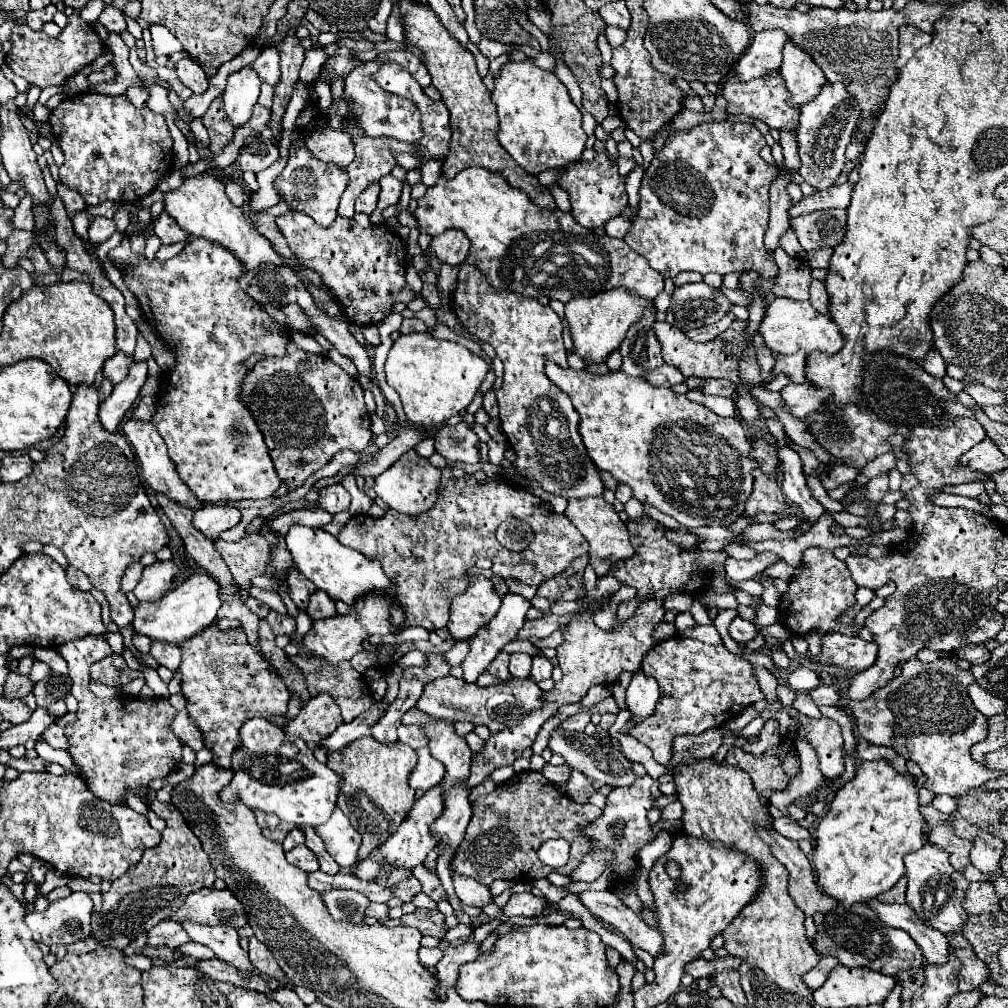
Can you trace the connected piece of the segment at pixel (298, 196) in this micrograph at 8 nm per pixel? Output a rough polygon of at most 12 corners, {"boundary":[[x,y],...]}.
{"boundary":[[292,147],[274,181],[292,211],[330,227],[348,175]]}

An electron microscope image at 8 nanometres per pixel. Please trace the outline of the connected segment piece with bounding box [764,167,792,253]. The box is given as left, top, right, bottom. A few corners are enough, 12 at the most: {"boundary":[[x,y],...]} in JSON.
{"boundary":[[786,171],[770,187],[770,227],[764,245],[770,253],[790,229]]}

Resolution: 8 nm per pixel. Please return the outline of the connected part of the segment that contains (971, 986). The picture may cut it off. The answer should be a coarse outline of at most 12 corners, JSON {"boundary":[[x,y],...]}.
{"boundary":[[956,949],[962,961],[960,991],[980,991],[988,977],[986,965],[970,949]]}

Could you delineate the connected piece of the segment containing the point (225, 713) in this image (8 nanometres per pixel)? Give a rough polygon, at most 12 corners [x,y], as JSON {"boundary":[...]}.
{"boundary":[[242,627],[180,645],[188,713],[230,769],[246,719],[284,715],[286,683]]}

